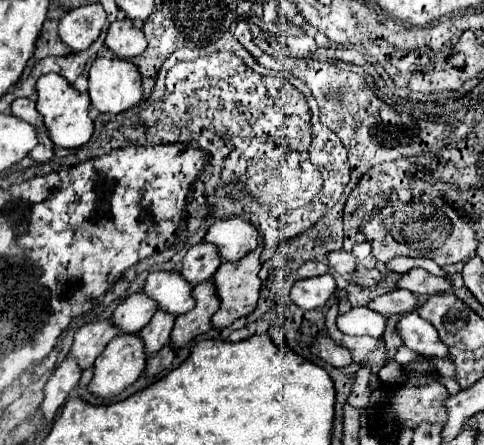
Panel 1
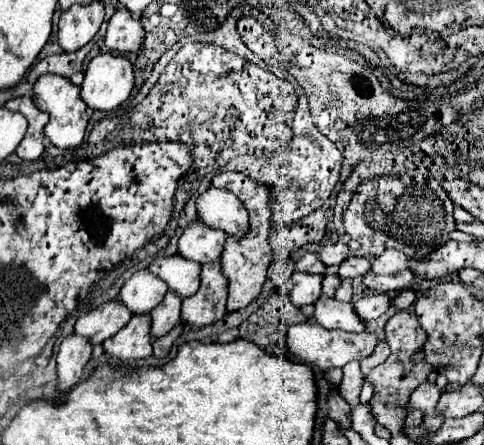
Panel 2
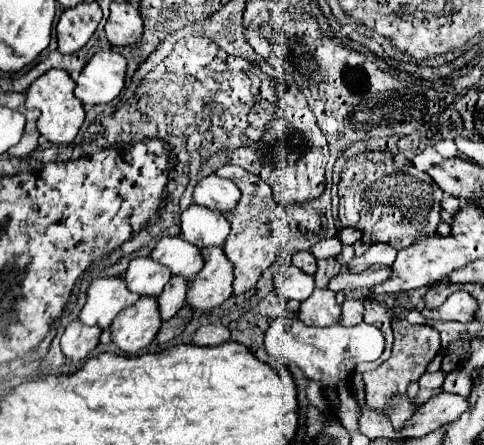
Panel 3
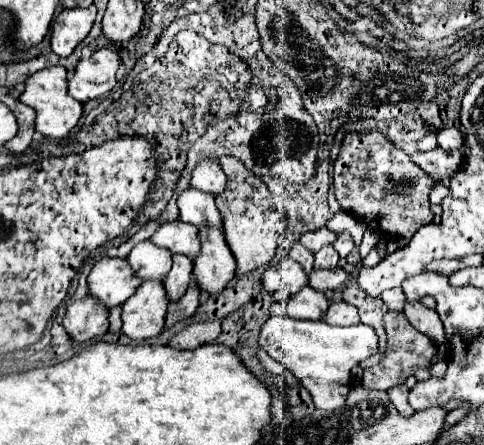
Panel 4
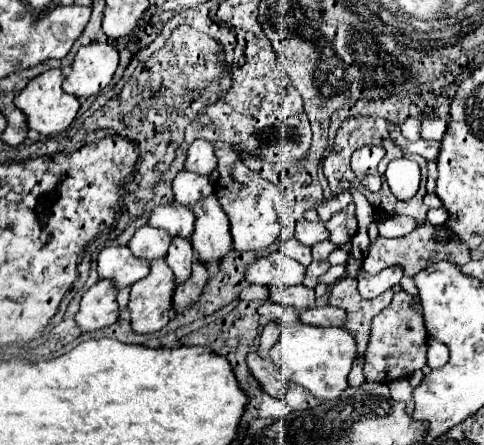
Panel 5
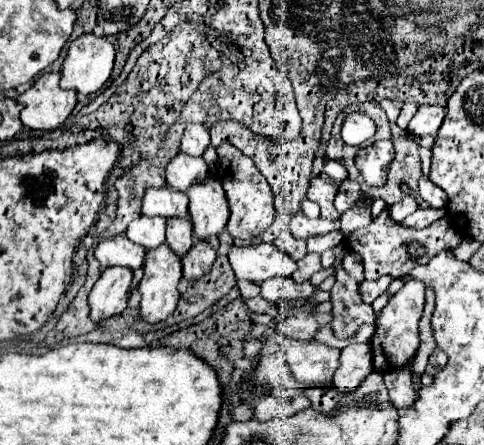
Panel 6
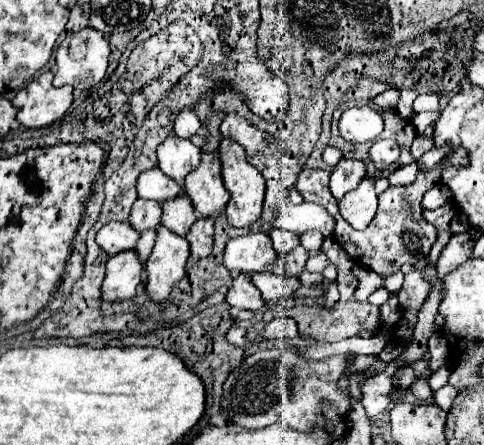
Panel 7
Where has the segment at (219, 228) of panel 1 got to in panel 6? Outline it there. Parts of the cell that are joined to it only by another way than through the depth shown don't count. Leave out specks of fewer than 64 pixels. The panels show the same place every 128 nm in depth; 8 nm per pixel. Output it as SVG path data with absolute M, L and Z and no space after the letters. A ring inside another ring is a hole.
M188 124L180 142L180 150L190 156L202 156L206 146L210 146L208 130L202 124Z

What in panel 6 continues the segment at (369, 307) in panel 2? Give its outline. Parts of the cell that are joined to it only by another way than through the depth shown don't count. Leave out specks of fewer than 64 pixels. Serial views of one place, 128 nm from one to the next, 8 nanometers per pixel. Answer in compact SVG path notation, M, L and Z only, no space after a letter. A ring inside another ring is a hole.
M300 310L294 316L276 322L276 332L292 340L312 340L314 332L320 326L330 324L330 320L332 314L310 314L308 310Z

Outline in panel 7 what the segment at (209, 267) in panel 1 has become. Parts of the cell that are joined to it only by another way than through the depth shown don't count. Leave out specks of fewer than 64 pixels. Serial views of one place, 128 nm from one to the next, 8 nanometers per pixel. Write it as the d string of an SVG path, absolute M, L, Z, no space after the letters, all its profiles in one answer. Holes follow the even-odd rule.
M170 134L158 146L158 168L174 180L184 180L186 174L198 166L198 162L200 148L176 134Z

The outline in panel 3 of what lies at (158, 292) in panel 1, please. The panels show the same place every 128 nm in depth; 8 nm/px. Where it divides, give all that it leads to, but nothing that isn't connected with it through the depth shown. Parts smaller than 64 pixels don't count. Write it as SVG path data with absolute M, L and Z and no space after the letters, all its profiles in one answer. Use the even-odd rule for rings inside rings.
M164 234L156 242L150 256L156 262L168 266L172 270L172 274L182 276L188 282L192 282L196 278L196 274L200 272L200 268L204 266L200 248L196 248L194 244L188 244L180 234L178 236Z

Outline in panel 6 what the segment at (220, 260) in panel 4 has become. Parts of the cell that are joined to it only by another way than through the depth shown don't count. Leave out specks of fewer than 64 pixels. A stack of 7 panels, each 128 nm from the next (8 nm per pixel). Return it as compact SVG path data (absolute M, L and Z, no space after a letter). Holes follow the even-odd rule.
M208 176L202 182L188 188L188 214L194 224L194 234L200 240L210 240L218 236L228 222L228 202L218 178Z

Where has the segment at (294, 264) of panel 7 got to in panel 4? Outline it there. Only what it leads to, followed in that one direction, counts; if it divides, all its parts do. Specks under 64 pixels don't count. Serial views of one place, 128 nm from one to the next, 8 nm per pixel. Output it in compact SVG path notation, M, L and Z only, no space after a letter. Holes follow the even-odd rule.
M340 266L336 268L328 268L328 270L312 270L308 274L310 278L310 286L314 290L336 290L338 286L342 286L348 280L348 272L344 272Z

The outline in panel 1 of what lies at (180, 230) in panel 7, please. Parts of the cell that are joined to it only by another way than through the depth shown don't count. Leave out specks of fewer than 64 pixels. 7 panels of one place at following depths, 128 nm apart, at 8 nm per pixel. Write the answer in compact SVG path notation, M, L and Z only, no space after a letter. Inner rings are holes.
M156 312L152 320L140 330L140 336L146 346L146 354L152 356L156 354L164 344L170 342L170 332L174 326L174 318L170 312Z

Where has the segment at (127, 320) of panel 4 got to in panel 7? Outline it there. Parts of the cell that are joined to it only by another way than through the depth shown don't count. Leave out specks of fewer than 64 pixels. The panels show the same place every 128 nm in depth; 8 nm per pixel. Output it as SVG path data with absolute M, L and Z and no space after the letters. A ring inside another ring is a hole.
M160 224L156 244L146 260L148 282L146 290L154 302L168 300L172 286L184 278L186 262L190 256L190 244L184 236L176 236Z

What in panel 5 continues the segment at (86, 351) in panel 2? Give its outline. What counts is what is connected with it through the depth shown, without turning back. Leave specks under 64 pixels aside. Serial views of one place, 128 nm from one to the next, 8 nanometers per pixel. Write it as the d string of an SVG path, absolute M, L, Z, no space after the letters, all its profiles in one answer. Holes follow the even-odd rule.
M98 280L84 292L76 324L82 332L94 332L114 324L118 320L118 312L120 306L116 302L116 288L112 288L112 280Z

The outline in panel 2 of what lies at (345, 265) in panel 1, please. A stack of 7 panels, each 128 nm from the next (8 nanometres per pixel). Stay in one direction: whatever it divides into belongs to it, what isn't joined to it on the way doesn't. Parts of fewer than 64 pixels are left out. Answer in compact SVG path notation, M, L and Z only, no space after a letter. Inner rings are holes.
M344 242L328 244L328 246L322 246L318 250L318 256L326 266L338 266L348 258L348 246Z

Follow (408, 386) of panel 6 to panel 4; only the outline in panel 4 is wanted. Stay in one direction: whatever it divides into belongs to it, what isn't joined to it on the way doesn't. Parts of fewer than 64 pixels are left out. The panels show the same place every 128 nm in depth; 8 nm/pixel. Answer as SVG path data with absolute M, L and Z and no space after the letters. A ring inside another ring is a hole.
M404 384L388 390L388 396L390 396L392 404L398 408L398 412L402 416L411 416L415 412L408 402L408 394L409 389Z

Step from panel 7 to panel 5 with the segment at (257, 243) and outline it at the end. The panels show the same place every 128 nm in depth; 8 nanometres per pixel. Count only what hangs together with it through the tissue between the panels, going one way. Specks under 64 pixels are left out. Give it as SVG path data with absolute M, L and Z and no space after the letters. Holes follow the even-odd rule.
M276 250L248 264L244 270L244 278L250 284L254 284L252 280L262 280L262 286L294 286L302 284L304 272L306 268L302 264Z

